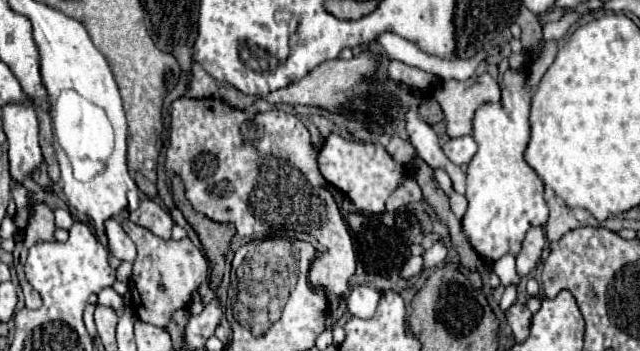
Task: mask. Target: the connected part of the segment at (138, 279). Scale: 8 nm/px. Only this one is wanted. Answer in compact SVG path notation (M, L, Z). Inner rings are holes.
M123 220L123 230L137 246L137 258L133 262L133 276L131 276L131 298L133 310L139 320L165 328L171 314L179 308L189 308L191 294L199 288L199 284L207 278L207 260L193 246L189 238L183 240L161 240L149 230L141 230L141 226L133 226L133 222Z

